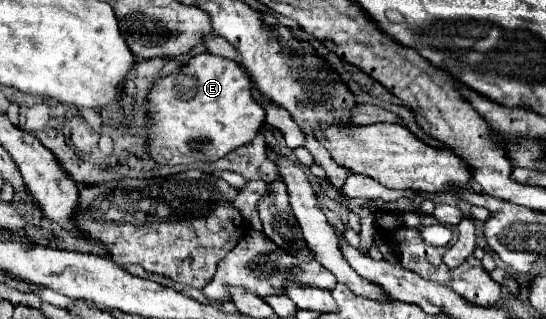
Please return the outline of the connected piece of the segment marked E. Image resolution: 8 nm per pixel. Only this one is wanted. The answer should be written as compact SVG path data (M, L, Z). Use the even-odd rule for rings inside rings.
M209 52L193 56L179 72L169 74L153 84L149 92L149 152L159 164L193 164L215 162L227 152L249 144L265 124L265 108L253 96L253 82L247 72L233 60L213 56ZM185 92L191 92L187 98Z

